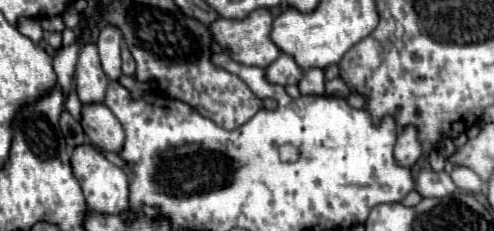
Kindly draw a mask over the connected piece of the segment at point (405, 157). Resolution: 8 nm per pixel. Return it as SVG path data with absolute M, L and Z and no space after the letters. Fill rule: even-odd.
M405 127L395 143L395 159L401 167L413 167L413 163L421 157L421 145L417 141L417 129Z

